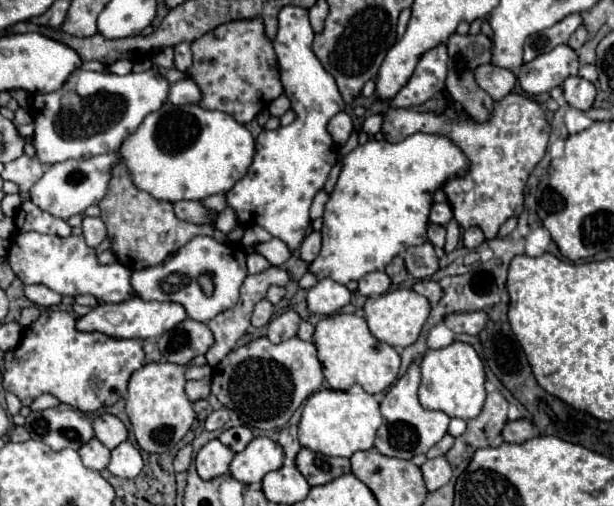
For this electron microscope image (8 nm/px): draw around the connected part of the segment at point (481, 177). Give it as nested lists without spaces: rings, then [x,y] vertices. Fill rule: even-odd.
[[[443,91],[441,97],[447,101],[441,113],[421,113],[417,109],[389,109],[387,113],[383,113],[381,133],[389,143],[399,143],[413,133],[445,135],[447,139],[451,139],[467,155],[471,165],[463,177],[449,179],[441,189],[447,195],[447,201],[453,207],[453,215],[463,229],[479,227],[487,239],[493,239],[499,227],[509,217],[519,217],[523,213],[523,189],[531,171],[547,151],[551,125],[547,123],[541,105],[519,93],[509,93],[503,99],[495,101],[491,119],[483,123],[473,121],[467,113],[463,113],[463,109],[457,109],[447,91]],[[515,103],[519,115],[517,121],[509,121],[505,113],[507,107]]]

